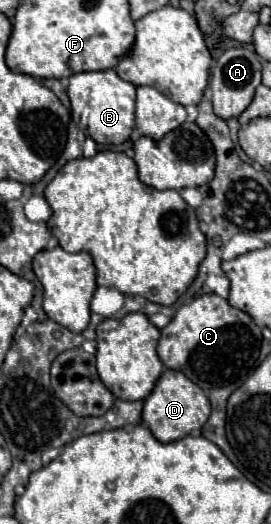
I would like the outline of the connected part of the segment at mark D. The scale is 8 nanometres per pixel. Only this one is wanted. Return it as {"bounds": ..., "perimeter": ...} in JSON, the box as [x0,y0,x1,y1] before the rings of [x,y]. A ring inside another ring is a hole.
{"bounds":[142,370,210,442],"perimeter":[[[164,370],[152,394],[144,400],[142,410],[144,424],[148,424],[150,432],[160,442],[174,442],[192,434],[192,430],[200,430],[206,424],[208,416],[210,416],[210,400],[204,394],[204,390],[176,370]]]}

